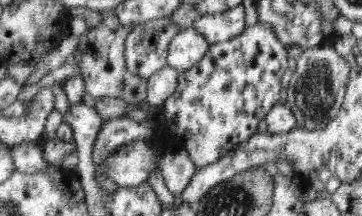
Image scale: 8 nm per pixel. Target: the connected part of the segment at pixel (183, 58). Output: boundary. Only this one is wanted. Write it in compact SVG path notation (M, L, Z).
M194 27L184 28L170 41L166 62L179 72L186 71L205 57L209 46L208 40L204 40L204 36L198 34Z

